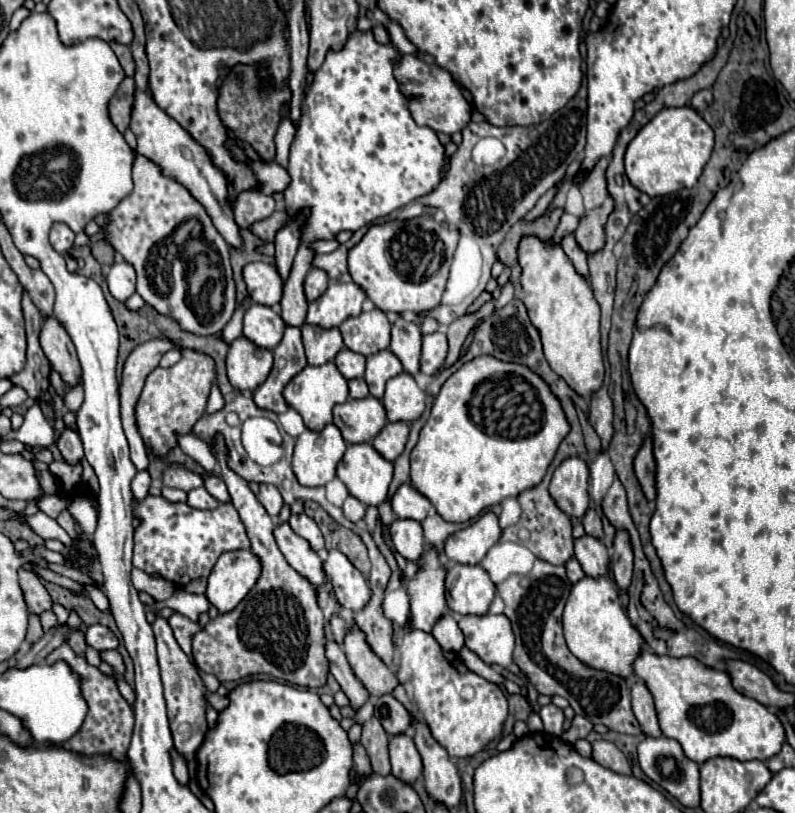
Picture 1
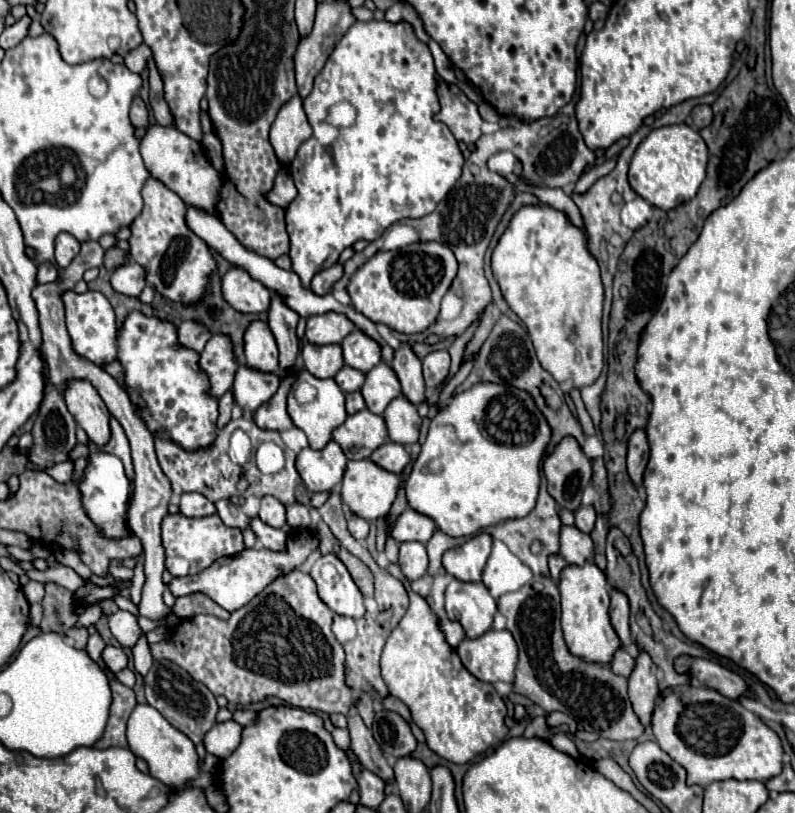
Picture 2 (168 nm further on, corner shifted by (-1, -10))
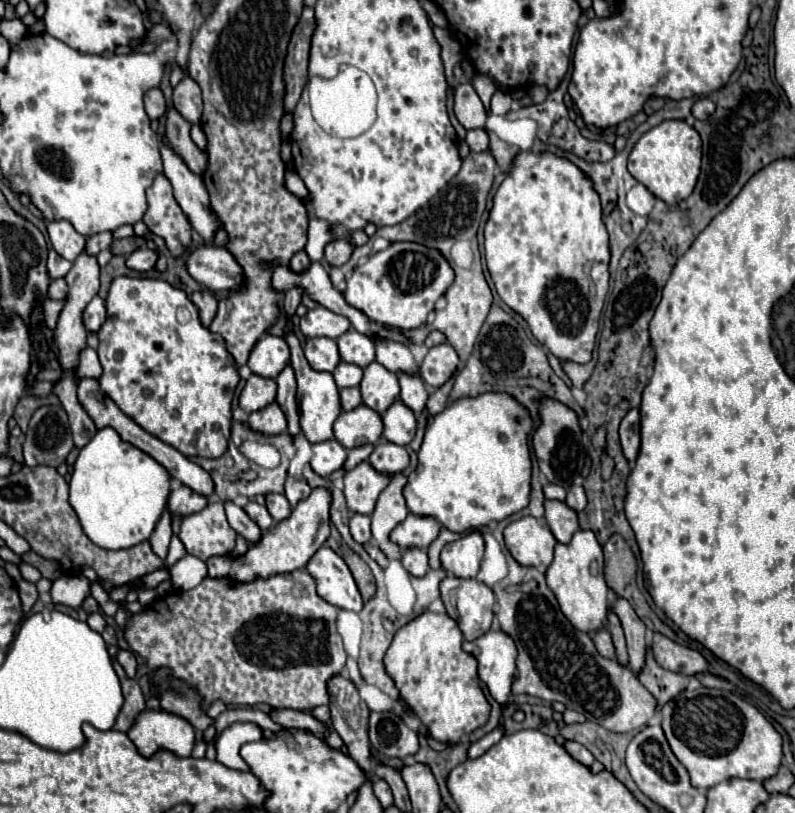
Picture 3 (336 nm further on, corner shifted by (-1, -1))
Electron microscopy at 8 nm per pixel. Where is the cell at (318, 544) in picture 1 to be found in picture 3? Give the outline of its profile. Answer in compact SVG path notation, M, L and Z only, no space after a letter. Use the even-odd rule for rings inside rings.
M287 476L285 496L291 502L291 506L295 506L297 502L305 500L309 494L311 494L311 486L307 484L305 478L291 478L291 476Z

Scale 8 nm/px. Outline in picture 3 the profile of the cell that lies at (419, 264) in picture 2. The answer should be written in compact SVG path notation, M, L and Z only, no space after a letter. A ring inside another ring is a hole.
M393 242L387 250L371 254L353 270L343 296L349 306L361 310L373 322L399 330L413 330L427 322L429 312L451 286L453 278L453 268L439 250L415 242Z

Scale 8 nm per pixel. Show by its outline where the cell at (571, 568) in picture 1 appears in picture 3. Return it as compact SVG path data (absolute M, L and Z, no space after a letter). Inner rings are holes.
M525 516L503 530L505 548L521 566L549 566L557 544L551 530L537 518Z

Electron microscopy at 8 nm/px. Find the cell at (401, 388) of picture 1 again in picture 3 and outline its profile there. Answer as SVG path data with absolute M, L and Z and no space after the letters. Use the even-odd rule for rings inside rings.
M397 400L385 414L383 414L383 436L399 446L407 446L415 436L415 414Z

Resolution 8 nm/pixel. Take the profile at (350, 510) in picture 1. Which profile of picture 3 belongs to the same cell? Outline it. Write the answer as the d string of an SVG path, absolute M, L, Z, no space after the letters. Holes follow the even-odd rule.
M353 514L351 522L349 522L349 528L351 528L351 536L353 536L355 542L367 544L371 540L371 518L369 516Z

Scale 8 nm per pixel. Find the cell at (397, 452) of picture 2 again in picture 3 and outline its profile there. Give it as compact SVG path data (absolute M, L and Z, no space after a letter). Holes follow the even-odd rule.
M381 442L375 446L373 454L369 456L369 464L381 474L393 476L397 472L403 472L409 466L409 452L403 446Z

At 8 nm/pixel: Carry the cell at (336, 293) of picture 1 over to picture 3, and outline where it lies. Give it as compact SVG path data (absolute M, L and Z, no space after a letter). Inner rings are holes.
M323 306L309 310L301 322L299 322L299 330L307 336L307 338L315 338L315 336L325 336L325 338L339 338L341 334L345 334L349 330L349 320L345 316L339 316Z

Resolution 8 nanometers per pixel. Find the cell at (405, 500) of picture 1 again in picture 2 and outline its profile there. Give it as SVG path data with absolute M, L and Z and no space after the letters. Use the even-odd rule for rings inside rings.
M405 509L397 521L395 527L391 531L395 541L419 541L419 543L427 543L431 539L435 531L435 523L431 517L417 513L415 509Z

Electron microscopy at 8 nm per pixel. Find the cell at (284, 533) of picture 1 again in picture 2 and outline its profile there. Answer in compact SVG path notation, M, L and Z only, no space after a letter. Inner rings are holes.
M253 519L253 531L257 535L257 539L261 541L261 545L265 549L271 549L271 551L287 551L287 531L285 529L275 529L275 527L269 527L267 523L263 523L261 519Z

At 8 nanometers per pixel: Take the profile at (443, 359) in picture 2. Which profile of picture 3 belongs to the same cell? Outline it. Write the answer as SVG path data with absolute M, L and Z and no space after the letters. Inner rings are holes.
M449 344L433 346L433 348L429 348L425 360L421 362L421 378L427 384L439 388L455 374L459 364L461 364L459 356Z

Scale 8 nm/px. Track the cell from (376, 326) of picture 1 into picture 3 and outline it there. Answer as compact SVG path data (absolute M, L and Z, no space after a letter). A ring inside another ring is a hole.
M347 332L341 338L337 338L337 346L339 346L339 354L343 362L365 368L375 360L375 344L365 334Z

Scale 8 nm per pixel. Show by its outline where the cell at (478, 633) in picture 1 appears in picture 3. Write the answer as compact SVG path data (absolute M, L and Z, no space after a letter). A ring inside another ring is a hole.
M489 630L473 642L463 642L463 650L475 656L481 682L487 684L493 700L505 708L509 704L511 684L515 678L515 642L501 630Z

